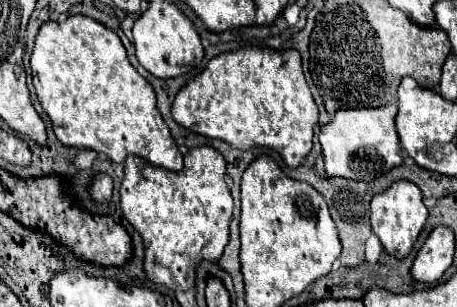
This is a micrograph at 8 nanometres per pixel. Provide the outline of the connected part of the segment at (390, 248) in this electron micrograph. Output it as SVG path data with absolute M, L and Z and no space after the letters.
M395 181L387 191L379 193L371 199L371 227L373 227L373 233L379 237L383 249L397 259L403 259L403 257L409 255L417 235L423 231L423 227L427 223L427 217L429 217L429 211L423 203L421 189L415 187L409 181Z

